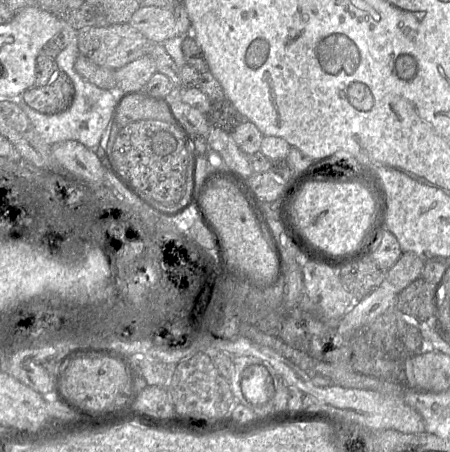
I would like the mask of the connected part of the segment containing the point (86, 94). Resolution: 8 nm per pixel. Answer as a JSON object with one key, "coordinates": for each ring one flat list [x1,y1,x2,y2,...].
{"coordinates":[[60,19,62,25,61,32,66,38,66,47,60,51,55,58,59,71,65,72,74,85,74,99,70,107,56,114,42,114,29,107,23,100,23,94,14,98,3,98,16,103,27,115,30,122,40,135,41,139,48,144,53,145,58,142,68,140,78,141,89,149,97,149,103,136,108,138,109,130,106,131,108,124,112,118,116,116,116,109,119,104,121,94,117,91,110,91,97,87,87,79,82,77,75,70,74,64,80,55,78,49,78,37,74,27,65,20]]}

